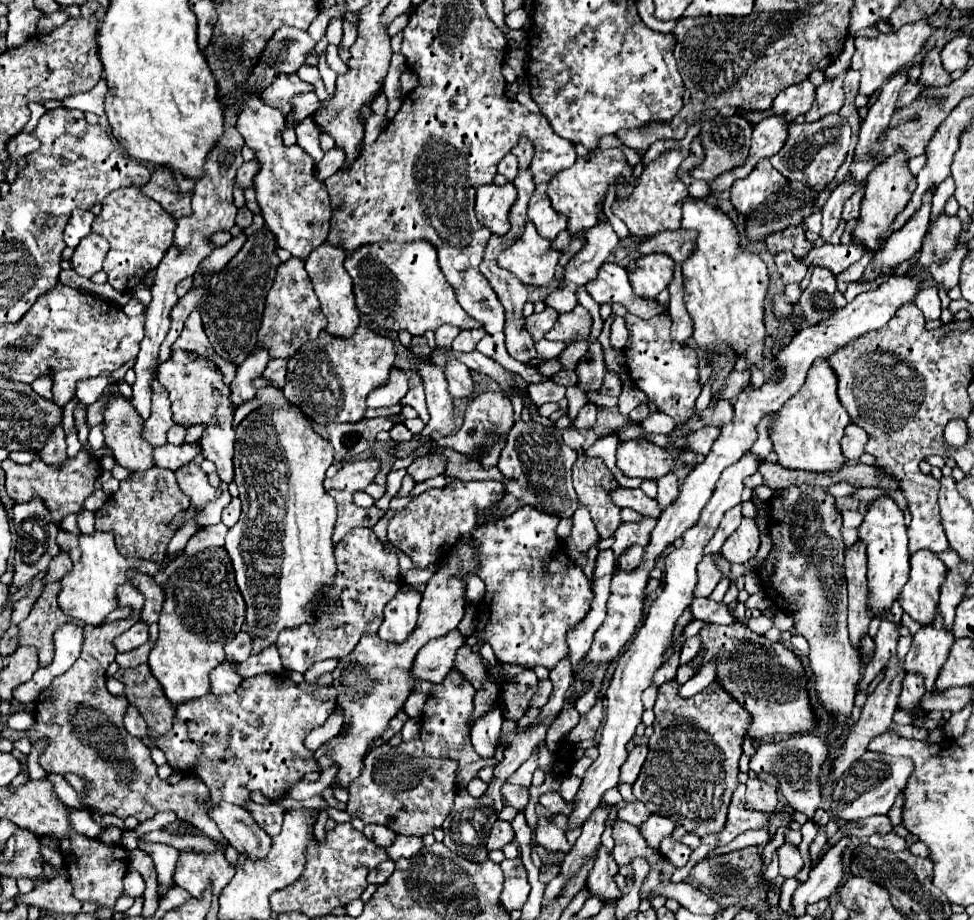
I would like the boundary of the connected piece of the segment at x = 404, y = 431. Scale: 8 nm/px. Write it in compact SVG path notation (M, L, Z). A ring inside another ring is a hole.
M396 424L392 430L390 430L390 438L396 440L396 442L406 442L406 440L412 440L412 432L404 426L404 424Z

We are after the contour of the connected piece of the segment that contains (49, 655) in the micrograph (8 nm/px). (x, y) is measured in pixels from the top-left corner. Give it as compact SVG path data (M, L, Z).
M48 584L40 598L34 602L30 616L20 622L20 644L34 646L38 650L40 666L48 666L54 658L54 632L66 624L80 624L78 620L70 620L60 612L56 602L56 592L60 592L60 584Z

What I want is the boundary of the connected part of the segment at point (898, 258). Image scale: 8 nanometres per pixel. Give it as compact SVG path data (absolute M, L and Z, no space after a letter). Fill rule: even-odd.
M932 196L924 200L920 212L916 212L916 216L912 216L912 220L904 228L894 232L886 240L886 244L882 244L882 248L874 254L874 260L868 266L868 272L864 272L862 280L868 280L868 276L880 276L880 272L892 272L892 268L912 258L912 254L920 250L922 238L928 230L930 206L932 206Z

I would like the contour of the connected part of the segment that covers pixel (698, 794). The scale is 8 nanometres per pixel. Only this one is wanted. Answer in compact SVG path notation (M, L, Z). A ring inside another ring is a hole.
M670 680L658 688L658 698L654 704L654 734L648 742L650 752L634 784L634 794L650 812L668 816L676 820L676 824L682 824L688 832L694 832L702 838L706 834L722 832L726 824L732 792L740 784L738 760L742 756L740 742L742 736L746 736L748 712L744 712L744 708L740 708L740 704L736 704L736 700L728 696L728 692L722 692L722 688L716 682L712 682L700 694L686 700L678 696L678 688L680 684L676 680Z

